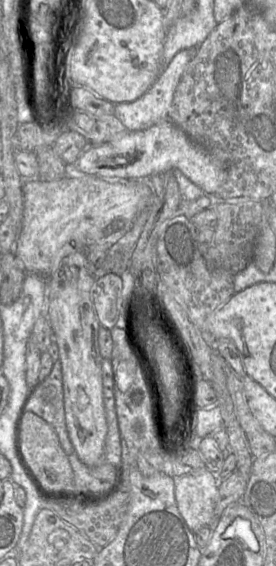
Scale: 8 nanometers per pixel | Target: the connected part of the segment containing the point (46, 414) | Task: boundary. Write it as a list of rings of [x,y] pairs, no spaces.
[[[59,360],[54,362],[50,374],[31,389],[26,411],[39,416],[53,428],[66,455],[75,453],[65,423],[62,370]]]

